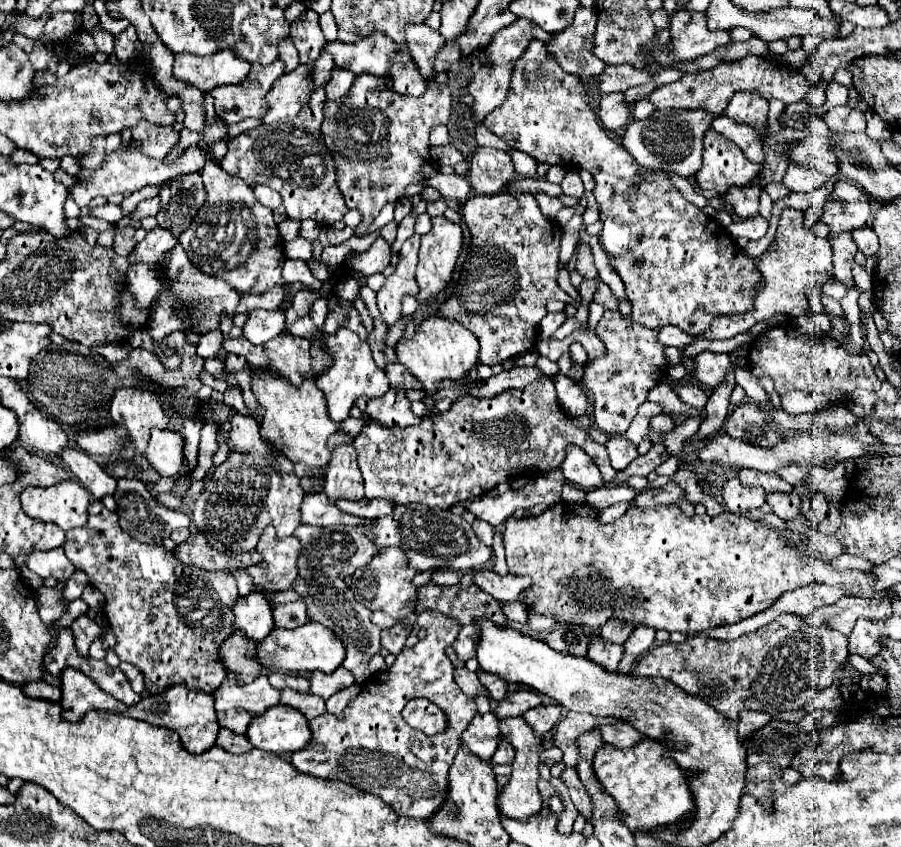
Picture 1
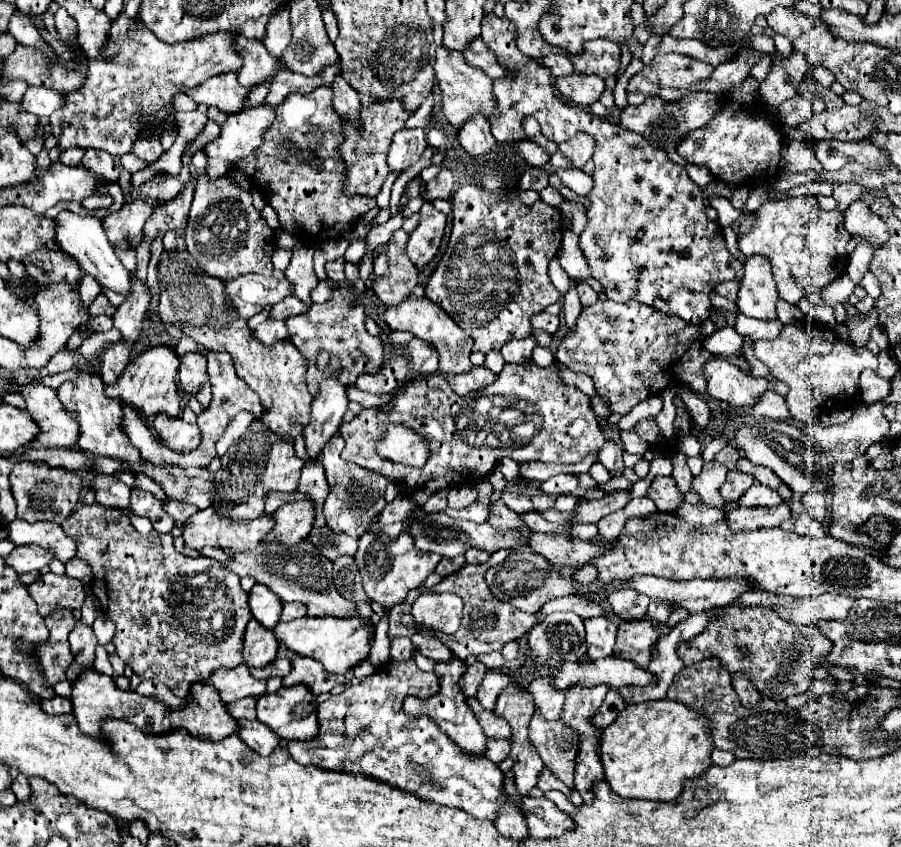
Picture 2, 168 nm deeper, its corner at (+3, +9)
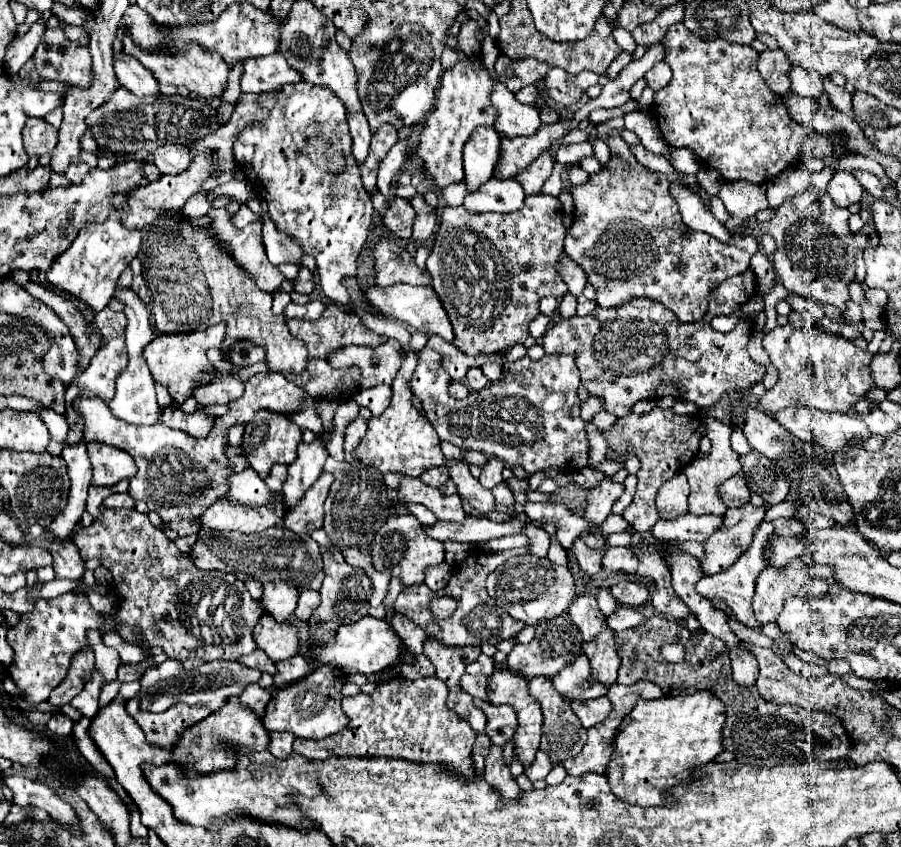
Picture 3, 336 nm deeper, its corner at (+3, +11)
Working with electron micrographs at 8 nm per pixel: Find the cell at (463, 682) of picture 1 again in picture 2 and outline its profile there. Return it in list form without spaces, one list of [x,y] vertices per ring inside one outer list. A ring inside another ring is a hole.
[[[413,634],[411,636],[411,642],[421,650],[423,656],[427,658],[433,658],[435,662],[451,662],[455,656],[451,650],[447,650],[447,646],[433,638],[433,636],[421,636],[421,634]]]

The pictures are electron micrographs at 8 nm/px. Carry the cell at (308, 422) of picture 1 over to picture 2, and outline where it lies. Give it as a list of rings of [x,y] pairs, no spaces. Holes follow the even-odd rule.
[[[163,252],[159,262],[159,284],[161,284],[161,302],[159,302],[159,320],[173,322],[185,330],[197,344],[203,344],[209,350],[229,352],[237,376],[245,380],[261,398],[263,416],[261,422],[271,428],[277,436],[295,442],[303,436],[305,426],[309,424],[311,394],[303,382],[307,372],[307,360],[295,350],[291,342],[281,342],[271,348],[255,342],[247,320],[229,316],[225,312],[225,292],[223,282],[199,270],[195,262],[187,262],[185,252]]]

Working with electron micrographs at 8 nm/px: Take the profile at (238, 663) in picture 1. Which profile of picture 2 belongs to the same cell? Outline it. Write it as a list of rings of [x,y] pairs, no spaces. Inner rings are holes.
[[[251,620],[245,628],[245,642],[243,642],[243,658],[249,668],[265,668],[269,662],[275,660],[277,654],[277,640],[269,628],[263,628],[257,620]]]

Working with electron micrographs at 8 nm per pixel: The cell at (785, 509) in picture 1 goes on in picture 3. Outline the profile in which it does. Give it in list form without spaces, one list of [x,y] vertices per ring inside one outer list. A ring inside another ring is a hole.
[[[745,504],[741,508],[729,508],[725,522],[717,528],[711,538],[703,544],[705,556],[699,560],[701,574],[713,576],[725,572],[751,544],[755,530],[761,526],[765,508]]]

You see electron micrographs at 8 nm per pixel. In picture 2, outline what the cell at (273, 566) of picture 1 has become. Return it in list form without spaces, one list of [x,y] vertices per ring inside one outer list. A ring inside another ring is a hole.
[[[313,502],[285,504],[271,518],[275,520],[275,528],[265,542],[277,542],[285,546],[297,544],[305,540],[313,528]]]

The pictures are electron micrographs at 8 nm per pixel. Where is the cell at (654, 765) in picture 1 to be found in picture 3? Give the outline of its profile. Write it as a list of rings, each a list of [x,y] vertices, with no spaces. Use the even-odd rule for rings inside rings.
[[[699,690],[681,696],[665,696],[659,700],[641,700],[623,720],[621,730],[615,738],[615,750],[607,768],[607,780],[613,788],[613,794],[617,794],[625,802],[639,806],[663,804],[669,788],[699,778],[697,768],[713,762],[715,756],[723,752],[723,724],[725,704],[709,690]]]

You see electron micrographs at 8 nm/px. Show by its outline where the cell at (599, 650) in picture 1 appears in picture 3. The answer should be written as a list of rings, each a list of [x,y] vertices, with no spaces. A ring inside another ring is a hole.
[[[583,594],[569,606],[569,618],[581,630],[583,640],[593,640],[601,630],[605,630],[605,622],[597,608],[593,594]]]

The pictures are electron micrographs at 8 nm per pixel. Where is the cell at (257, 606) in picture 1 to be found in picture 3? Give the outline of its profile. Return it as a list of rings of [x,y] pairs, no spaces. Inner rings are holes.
[[[285,580],[263,584],[263,606],[277,622],[285,622],[295,612],[297,600],[299,590]]]

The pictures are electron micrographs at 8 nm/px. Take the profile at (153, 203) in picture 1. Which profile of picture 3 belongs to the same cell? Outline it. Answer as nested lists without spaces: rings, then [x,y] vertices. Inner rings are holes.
[[[113,212],[113,216],[107,216],[103,222],[87,224],[85,228],[81,228],[77,240],[53,262],[47,280],[51,286],[73,294],[89,308],[99,312],[113,298],[117,278],[137,256],[139,246],[141,246],[141,232],[125,230],[125,226],[121,224],[121,212]]]

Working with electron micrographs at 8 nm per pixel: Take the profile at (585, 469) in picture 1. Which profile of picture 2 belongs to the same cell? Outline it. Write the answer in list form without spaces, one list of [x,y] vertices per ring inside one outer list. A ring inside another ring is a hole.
[[[557,474],[541,484],[541,490],[551,496],[573,494],[579,488],[579,474]]]

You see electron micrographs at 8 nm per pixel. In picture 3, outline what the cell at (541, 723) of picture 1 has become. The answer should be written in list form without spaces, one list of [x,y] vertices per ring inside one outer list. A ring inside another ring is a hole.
[[[581,654],[581,656],[577,656],[577,660],[573,660],[573,664],[565,666],[553,678],[553,686],[559,694],[563,694],[569,700],[589,700],[589,698],[605,696],[609,686],[591,680],[589,674],[591,674],[589,658],[585,654]]]

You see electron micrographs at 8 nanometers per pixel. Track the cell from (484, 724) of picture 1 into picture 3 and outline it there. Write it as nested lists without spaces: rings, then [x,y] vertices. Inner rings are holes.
[[[475,700],[475,706],[481,708],[487,716],[485,734],[491,738],[493,744],[505,746],[511,740],[513,730],[517,726],[515,710],[511,706],[493,706],[491,702],[485,702],[485,700]]]

